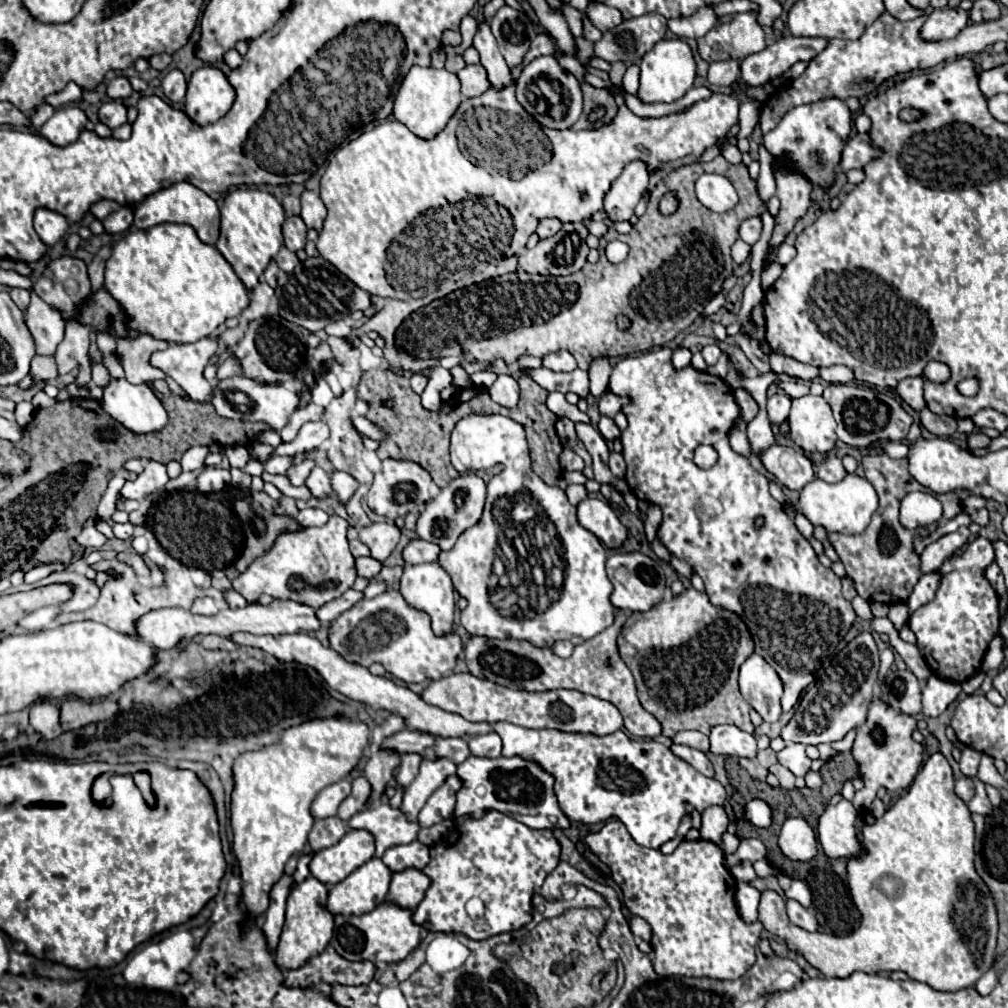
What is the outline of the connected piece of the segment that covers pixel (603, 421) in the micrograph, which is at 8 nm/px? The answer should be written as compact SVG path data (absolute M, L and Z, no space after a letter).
M606 415L600 417L598 429L600 429L600 433L604 435L604 439L608 439L608 441L614 441L614 439L620 435L620 429L616 427L616 423L614 423L610 417L606 417Z

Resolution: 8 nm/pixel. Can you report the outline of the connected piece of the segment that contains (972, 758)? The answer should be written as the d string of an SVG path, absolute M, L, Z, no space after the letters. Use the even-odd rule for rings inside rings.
M964 747L962 751L962 757L960 757L960 769L966 777L974 777L976 775L976 769L978 769L978 763L980 763L980 753L972 747Z

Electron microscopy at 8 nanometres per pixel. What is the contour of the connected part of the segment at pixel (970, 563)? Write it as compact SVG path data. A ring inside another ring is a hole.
M976 537L966 549L958 551L938 567L940 585L936 597L916 609L908 621L928 667L944 679L960 683L972 677L980 669L982 657L994 639L1000 621L1000 603L986 579L986 567L992 561L992 543L984 537Z

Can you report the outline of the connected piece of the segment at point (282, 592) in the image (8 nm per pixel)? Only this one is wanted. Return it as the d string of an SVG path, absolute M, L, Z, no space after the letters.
M332 515L324 527L304 527L280 533L274 545L232 581L232 587L248 603L254 603L262 593L266 593L274 599L306 601L306 605L314 607L326 605L350 589L358 577L354 557L348 549L346 529L348 521Z

